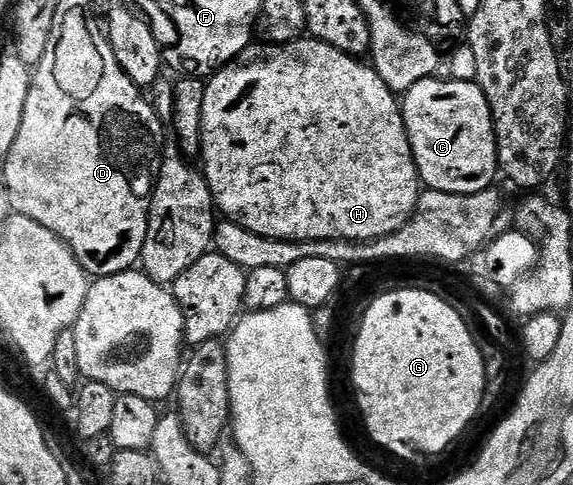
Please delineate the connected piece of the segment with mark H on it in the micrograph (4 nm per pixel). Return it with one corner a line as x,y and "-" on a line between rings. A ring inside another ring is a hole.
302,37
280,45
250,46
231,63
226,63
206,82
207,97
203,97
203,137
200,162
205,162
203,174
209,182
216,210
227,217
228,222
243,225
251,233
259,233
272,239
356,239
372,241
382,239
399,230
417,208
417,200
423,190
417,174
417,163
405,132
405,119
401,116
401,103
394,91
378,77
368,62
344,55
339,49
320,39

